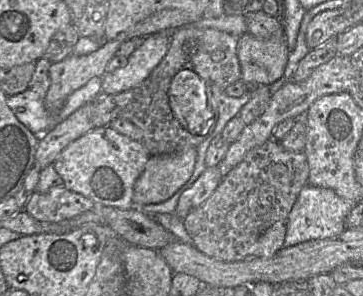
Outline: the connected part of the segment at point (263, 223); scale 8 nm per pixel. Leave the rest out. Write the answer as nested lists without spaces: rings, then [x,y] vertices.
[[[272,137],[249,151],[223,178],[213,194],[183,220],[194,246],[221,261],[245,259],[252,254],[252,247],[269,227],[278,221],[287,221],[308,178],[305,153],[287,151]]]

